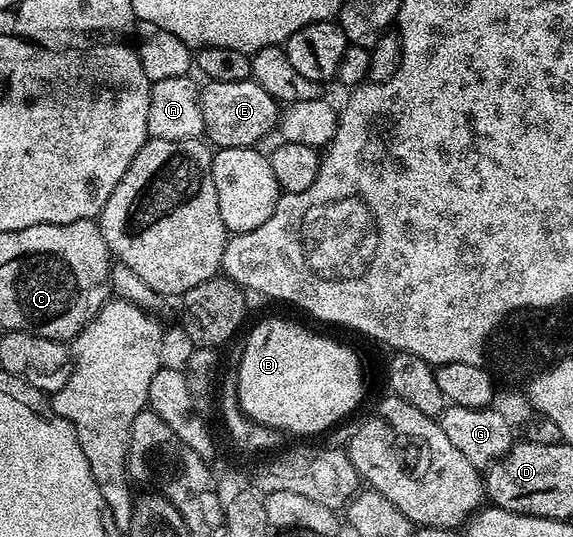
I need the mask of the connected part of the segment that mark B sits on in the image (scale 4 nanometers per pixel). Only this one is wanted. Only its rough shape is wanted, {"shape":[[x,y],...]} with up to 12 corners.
{"shape":[[285,318],[250,332],[238,404],[321,434],[365,394],[351,347]]}

